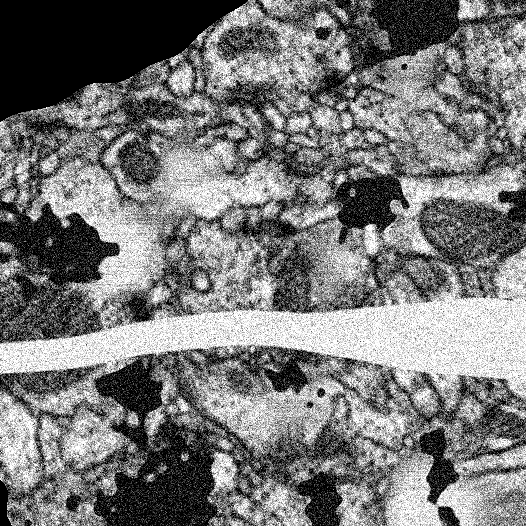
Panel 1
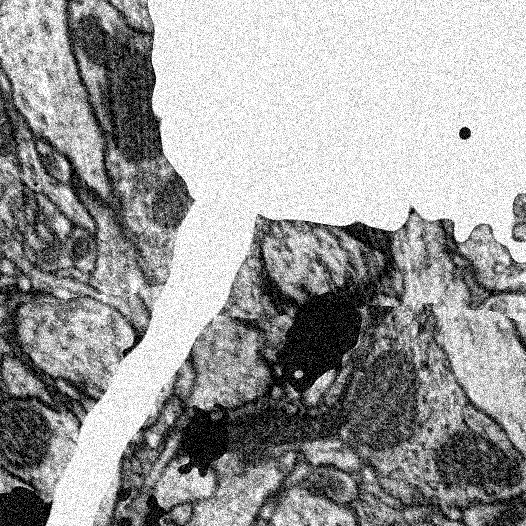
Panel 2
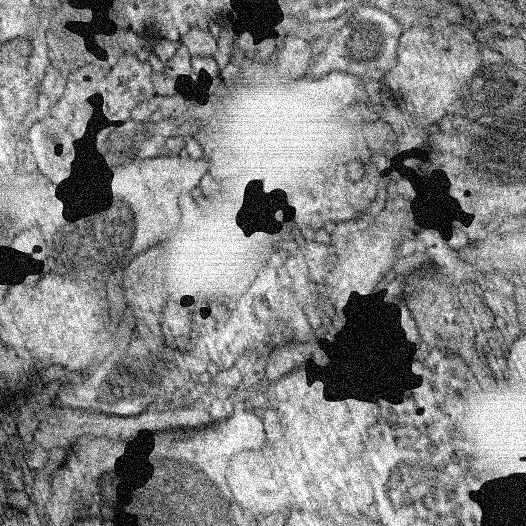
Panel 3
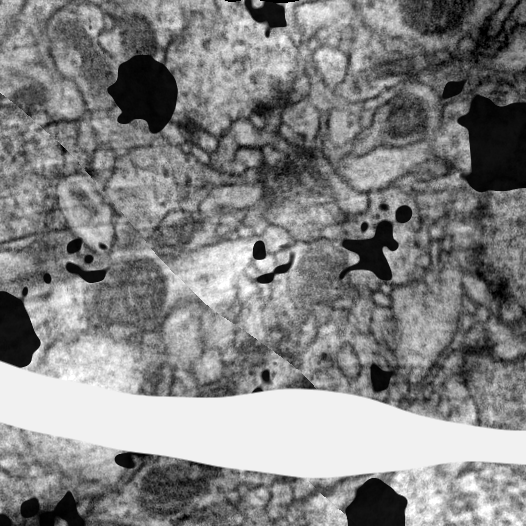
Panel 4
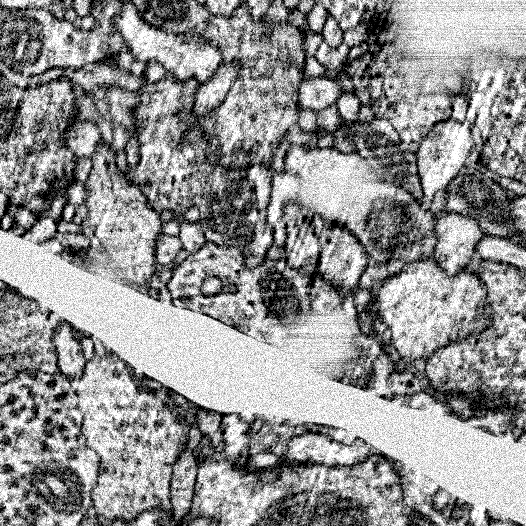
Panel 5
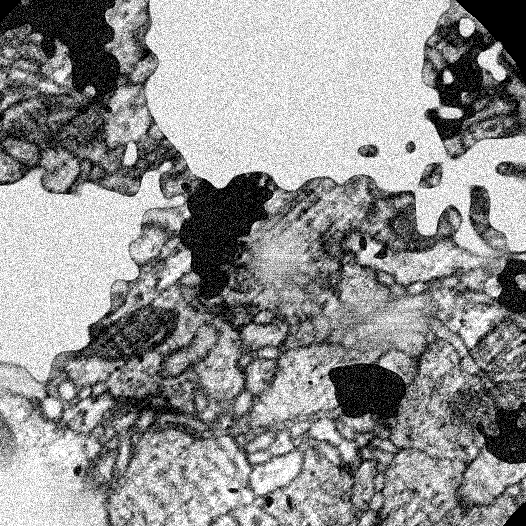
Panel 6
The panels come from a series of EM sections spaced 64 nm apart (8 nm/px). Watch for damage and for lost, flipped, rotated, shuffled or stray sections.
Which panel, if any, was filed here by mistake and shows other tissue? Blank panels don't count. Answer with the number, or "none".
2

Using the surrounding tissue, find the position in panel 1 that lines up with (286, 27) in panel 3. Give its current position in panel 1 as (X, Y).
(207, 121)

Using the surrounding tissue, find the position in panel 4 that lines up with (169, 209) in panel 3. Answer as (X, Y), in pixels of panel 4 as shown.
(224, 290)

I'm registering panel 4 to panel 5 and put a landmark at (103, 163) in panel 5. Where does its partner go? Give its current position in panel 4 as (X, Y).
(452, 253)

